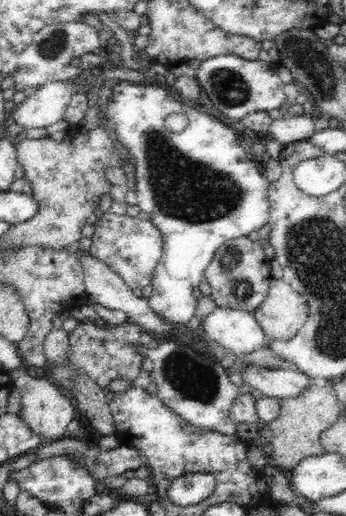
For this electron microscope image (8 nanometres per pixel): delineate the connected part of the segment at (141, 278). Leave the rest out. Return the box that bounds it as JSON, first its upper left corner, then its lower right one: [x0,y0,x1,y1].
[91,210,163,290]

